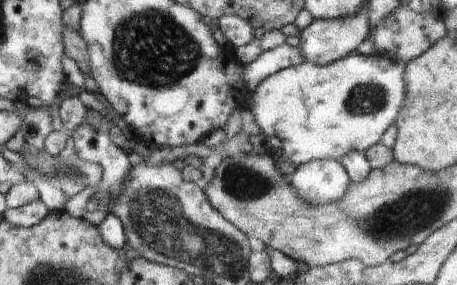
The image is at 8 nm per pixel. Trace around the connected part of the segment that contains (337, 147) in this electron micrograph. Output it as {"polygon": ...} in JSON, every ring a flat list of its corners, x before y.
{"polygon":[[357,50,348,53,341,59,332,61,330,64,319,65,313,62,303,62,301,65,291,66,285,68,283,71,274,73,266,77,255,90,249,95,250,100,246,100,246,108,250,109,255,117,257,125,266,136,279,137,282,141,281,160,290,161,295,165,296,169,308,161,313,160,337,160,341,161,346,153,351,150,359,150,364,152,368,147,375,145,380,141,381,136,390,125,396,123,396,119,400,109,403,107,406,96,406,81,404,76,404,67,402,63,396,62,394,59,388,58,381,54,373,53,368,56,361,55]]}

